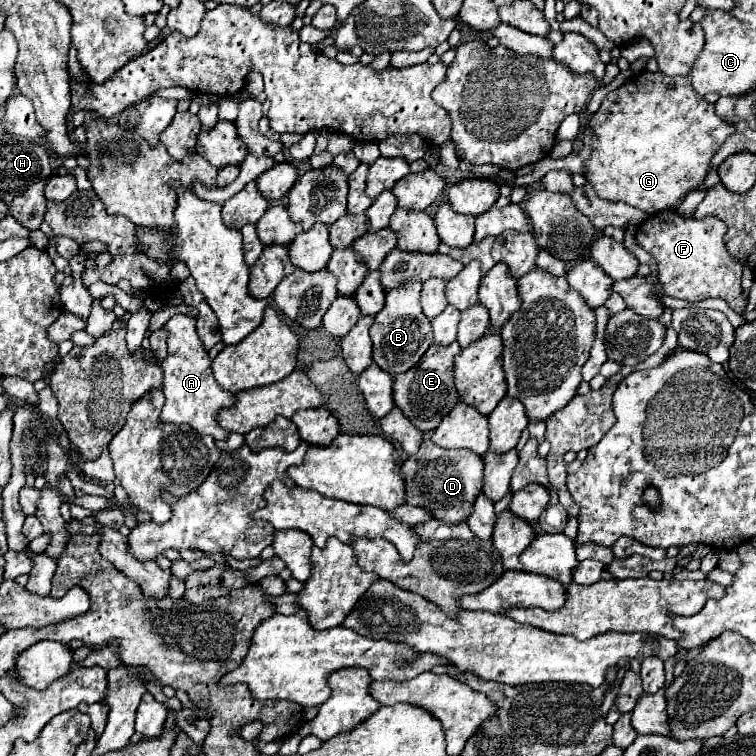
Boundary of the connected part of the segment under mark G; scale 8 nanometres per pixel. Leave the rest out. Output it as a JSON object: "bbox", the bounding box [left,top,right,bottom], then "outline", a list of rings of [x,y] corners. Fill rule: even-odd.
{"bbox":[586,70,734,214],"outline":[[[648,70],[610,92],[590,126],[598,140],[586,162],[586,180],[600,198],[624,202],[648,214],[674,208],[688,192],[700,188],[716,150],[734,134],[734,128],[716,116],[714,104],[694,92],[687,77]]]}

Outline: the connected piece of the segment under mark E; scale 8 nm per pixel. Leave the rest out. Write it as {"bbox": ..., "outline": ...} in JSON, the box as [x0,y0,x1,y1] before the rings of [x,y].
{"bbox":[394,342,462,432],"outline":[[[452,342],[448,346],[432,344],[424,352],[422,360],[414,368],[410,368],[410,372],[404,372],[394,378],[394,404],[422,432],[434,430],[442,422],[446,412],[450,412],[450,408],[460,400],[458,388],[454,384],[454,358],[460,350],[462,348],[458,342]]]}

